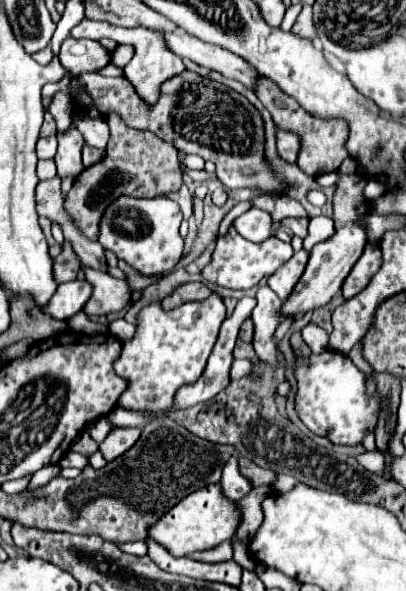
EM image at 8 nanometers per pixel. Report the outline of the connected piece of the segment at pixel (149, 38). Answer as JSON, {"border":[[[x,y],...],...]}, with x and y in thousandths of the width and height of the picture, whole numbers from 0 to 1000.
{"border":[[[204,32],[204,49],[180,49],[175,63],[185,66],[254,66],[268,63],[278,69],[288,69],[293,76],[313,73],[333,80],[333,96],[323,100],[323,107],[308,113],[308,130],[328,140],[328,147],[337,151],[337,157],[362,171],[362,174],[382,174],[392,168],[392,147],[406,134],[416,134],[421,127],[441,127],[446,120],[456,120],[456,110],[446,103],[441,93],[421,90],[406,76],[406,66],[392,52],[372,52],[372,49],[352,49],[352,46],[333,46],[333,49],[313,49],[313,46],[283,46],[273,39],[259,36],[224,36],[224,32]]]}

